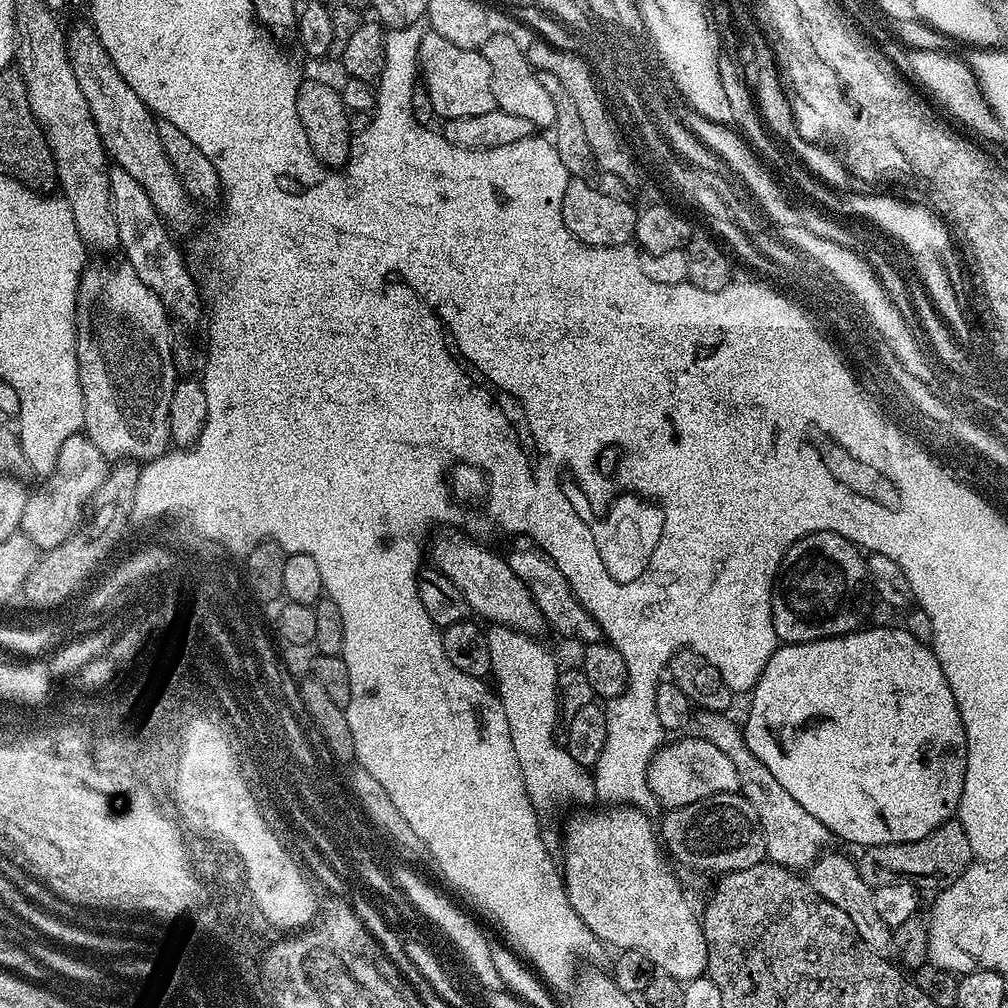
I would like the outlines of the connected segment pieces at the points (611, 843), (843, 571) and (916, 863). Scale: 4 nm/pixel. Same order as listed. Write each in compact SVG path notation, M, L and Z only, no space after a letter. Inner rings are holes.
M612 806L608 812L576 812L564 824L564 864L562 860L562 875L564 878L564 889L570 898L570 906L578 914L578 918L582 918L582 922L596 936L596 939L605 945L613 944L616 950L633 948L634 950L642 950L642 954L646 954L650 958L650 962L656 964L657 969L665 976L673 976L674 979L681 982L687 982L705 975L708 971L708 947L706 946L706 938L704 937L704 925L701 917L694 909L688 905L688 900L684 897L684 892L680 889L680 884L676 881L676 876L672 873L670 865L664 861L666 858L665 849L662 847L661 841L658 839L657 829L654 827L653 821L640 808L629 808L627 806Z
M812 532L794 542L782 558L778 583L772 590L772 625L777 641L786 644L801 644L825 640L831 636L845 636L857 627L860 615L865 615L864 595L869 595L868 565L861 549L833 532Z
M956 818L926 834L926 838L914 838L914 842L897 844L869 844L861 852L864 853L858 856L856 869L858 874L862 874L862 882L873 889L890 886L893 882L910 882L921 890L949 888L974 863L970 838L966 838L966 830L962 830Z

